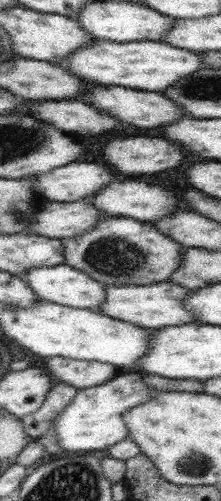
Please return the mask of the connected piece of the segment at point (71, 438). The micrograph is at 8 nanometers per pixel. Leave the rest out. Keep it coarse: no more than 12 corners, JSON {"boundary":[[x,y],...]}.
{"boundary":[[141,374],[77,390],[54,418],[60,451],[129,435],[122,414],[157,391]]}

